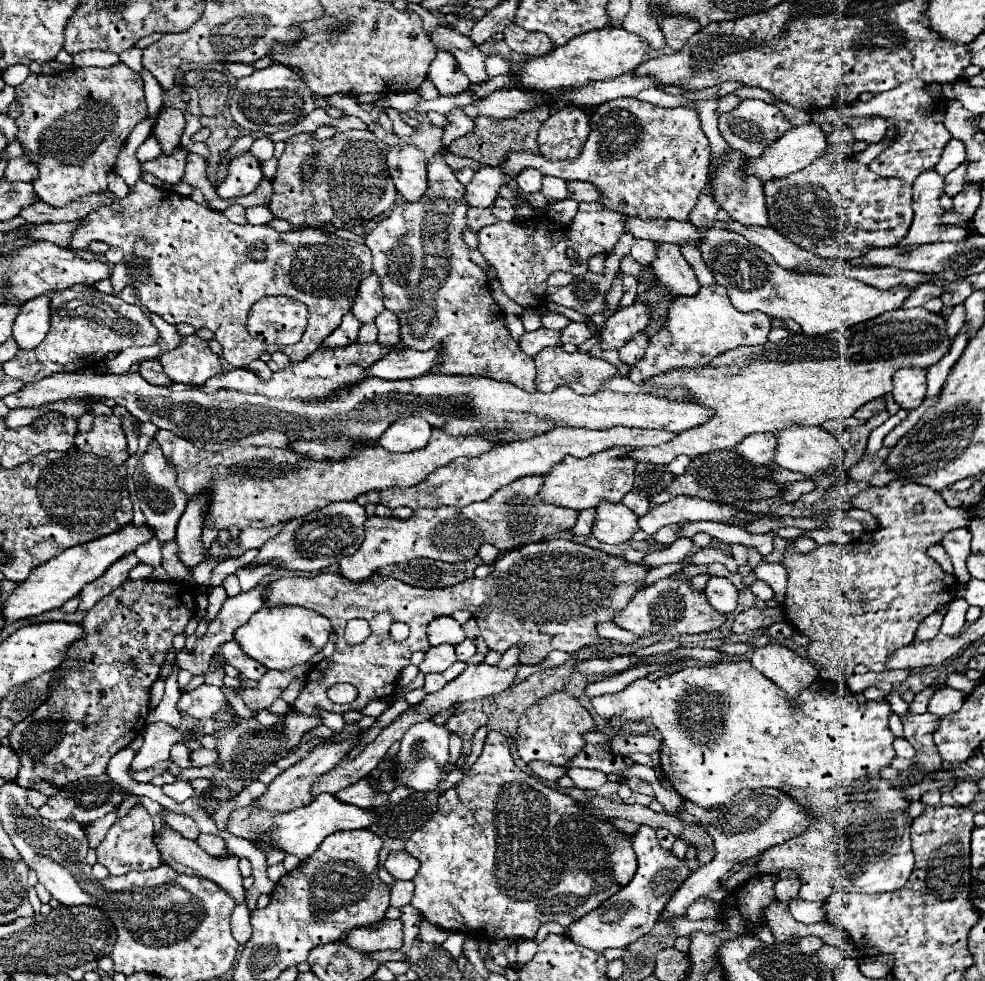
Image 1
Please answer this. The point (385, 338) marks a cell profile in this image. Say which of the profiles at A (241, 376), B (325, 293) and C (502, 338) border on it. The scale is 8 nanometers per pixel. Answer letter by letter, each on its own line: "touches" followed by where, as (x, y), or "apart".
A: touches (384, 344)
B: apart
C: touches (398, 323)

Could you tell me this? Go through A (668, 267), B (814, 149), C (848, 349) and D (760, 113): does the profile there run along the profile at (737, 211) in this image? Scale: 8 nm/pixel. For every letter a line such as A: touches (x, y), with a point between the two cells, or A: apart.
A: apart
B: touches (748, 174)
C: apart
D: touches (741, 152)

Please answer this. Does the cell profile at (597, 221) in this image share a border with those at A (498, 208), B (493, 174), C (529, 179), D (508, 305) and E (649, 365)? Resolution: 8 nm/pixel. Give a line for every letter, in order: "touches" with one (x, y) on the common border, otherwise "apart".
A: touches (505, 221)
B: touches (613, 208)
C: apart
D: touches (509, 296)
E: apart

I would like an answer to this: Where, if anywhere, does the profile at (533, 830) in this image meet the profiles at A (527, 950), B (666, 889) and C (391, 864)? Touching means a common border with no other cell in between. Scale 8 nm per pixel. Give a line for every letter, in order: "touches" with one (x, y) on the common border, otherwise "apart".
A: touches (526, 938)
B: touches (618, 890)
C: touches (416, 859)

